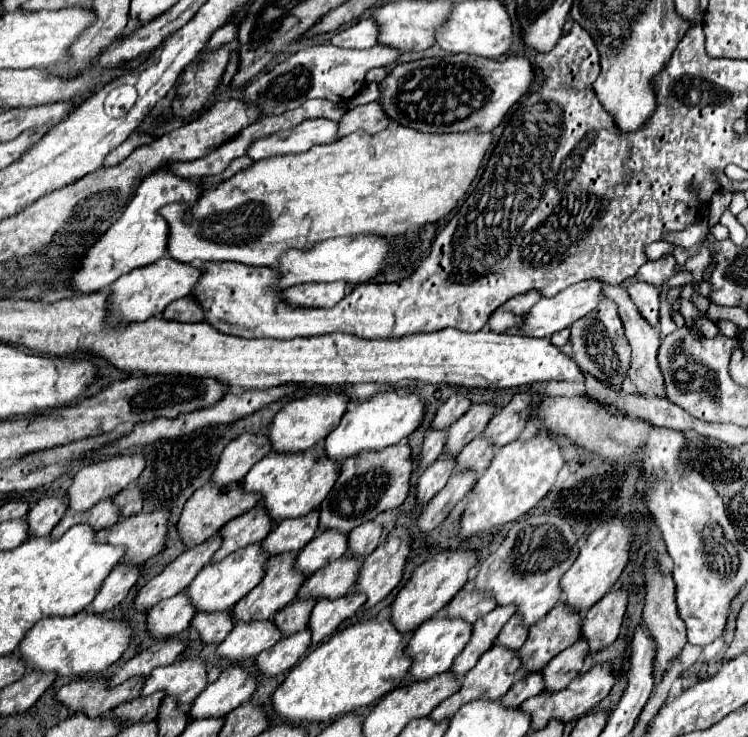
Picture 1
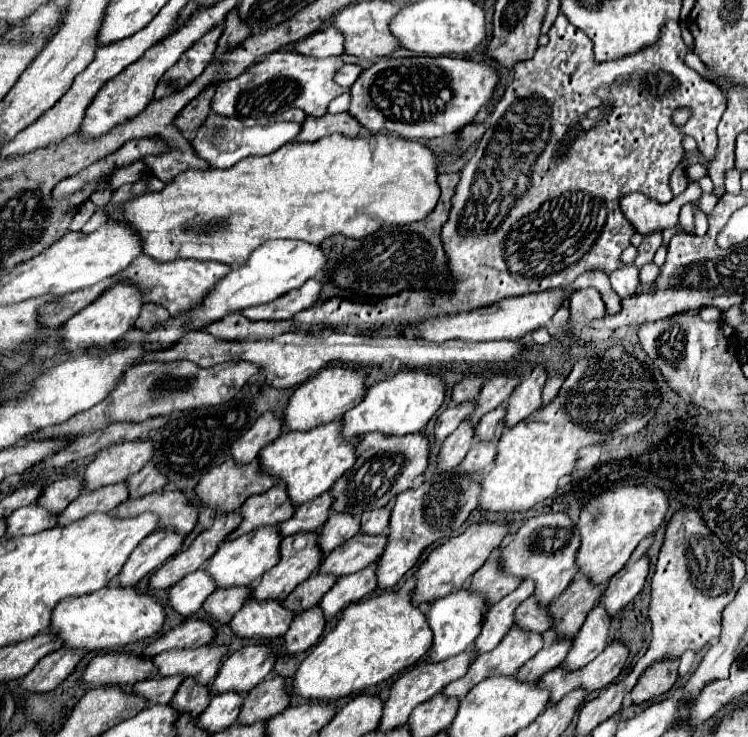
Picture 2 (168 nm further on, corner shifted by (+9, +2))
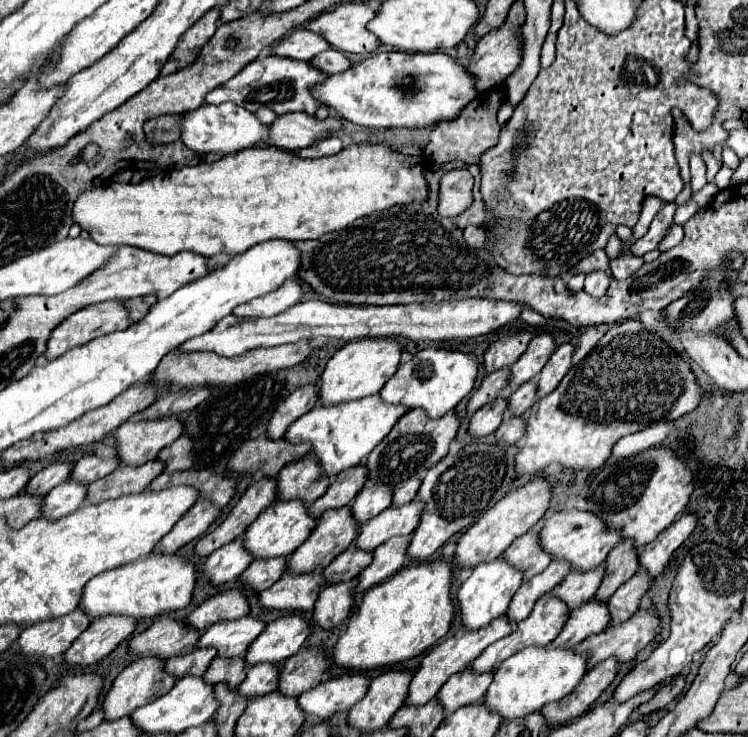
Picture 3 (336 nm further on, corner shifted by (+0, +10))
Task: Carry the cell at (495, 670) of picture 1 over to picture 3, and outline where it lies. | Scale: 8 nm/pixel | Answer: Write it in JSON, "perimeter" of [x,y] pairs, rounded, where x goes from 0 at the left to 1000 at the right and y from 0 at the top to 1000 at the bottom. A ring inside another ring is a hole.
{"perimeter":[[[737,806],[723,809],[723,811],[715,817],[710,833],[691,847],[691,855],[686,855],[680,863],[664,868],[662,874],[656,874],[656,877],[630,901],[630,909],[638,912],[638,915],[656,912],[659,906],[664,906],[664,901],[670,901],[670,896],[678,896],[680,890],[686,890],[686,885],[691,885],[691,882],[697,882],[697,879],[707,879],[707,877],[726,879],[726,877],[731,877],[731,874],[750,858],[750,852],[753,852],[758,836],[761,836],[761,828],[755,825],[755,820],[750,820],[750,814],[745,814],[745,811],[737,809]]]}

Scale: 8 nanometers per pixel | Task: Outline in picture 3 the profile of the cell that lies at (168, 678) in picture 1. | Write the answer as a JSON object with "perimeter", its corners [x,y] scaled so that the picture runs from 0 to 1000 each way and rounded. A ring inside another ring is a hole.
{"perimeter":[[[336,836],[311,844],[290,844],[269,860],[263,879],[287,879],[295,893],[320,893],[328,890],[330,877],[352,858],[352,852],[354,847]]]}

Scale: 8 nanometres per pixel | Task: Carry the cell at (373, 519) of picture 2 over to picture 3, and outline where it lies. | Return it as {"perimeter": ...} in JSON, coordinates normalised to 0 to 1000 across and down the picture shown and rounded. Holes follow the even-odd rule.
{"perimeter":[[[555,646],[555,649],[547,649],[547,651],[541,651],[541,654],[536,654],[531,662],[528,662],[528,668],[525,668],[525,689],[533,689],[533,687],[539,687],[539,684],[547,684],[549,678],[555,678],[555,673],[557,673],[557,665],[560,665],[560,649]]]}

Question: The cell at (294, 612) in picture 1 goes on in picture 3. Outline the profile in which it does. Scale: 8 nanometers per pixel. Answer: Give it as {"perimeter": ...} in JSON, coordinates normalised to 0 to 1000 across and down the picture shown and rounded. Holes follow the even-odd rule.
{"perimeter":[[[464,744],[440,768],[429,773],[429,782],[434,784],[437,792],[469,787],[483,771],[488,771],[488,765],[493,765],[496,757],[499,757],[496,749],[477,749],[477,744]]]}

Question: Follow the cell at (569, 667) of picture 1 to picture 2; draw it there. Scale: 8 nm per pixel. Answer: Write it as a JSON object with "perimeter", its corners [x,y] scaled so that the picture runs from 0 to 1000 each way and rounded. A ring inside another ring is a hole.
{"perimeter":[[[799,820],[783,839],[781,849],[775,852],[773,863],[767,866],[767,874],[754,896],[759,909],[773,909],[791,898],[813,874],[813,855],[816,855],[816,836],[813,830]]]}

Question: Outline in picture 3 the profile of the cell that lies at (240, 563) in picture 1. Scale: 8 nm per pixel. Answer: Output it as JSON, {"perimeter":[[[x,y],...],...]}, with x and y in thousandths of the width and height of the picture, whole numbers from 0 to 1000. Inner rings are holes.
{"perimeter":[[[368,681],[357,692],[352,692],[344,706],[328,719],[325,725],[325,741],[328,746],[341,757],[376,757],[392,752],[405,733],[410,733],[413,722],[421,716],[424,703],[416,703],[410,697],[410,684],[405,681]]]}

